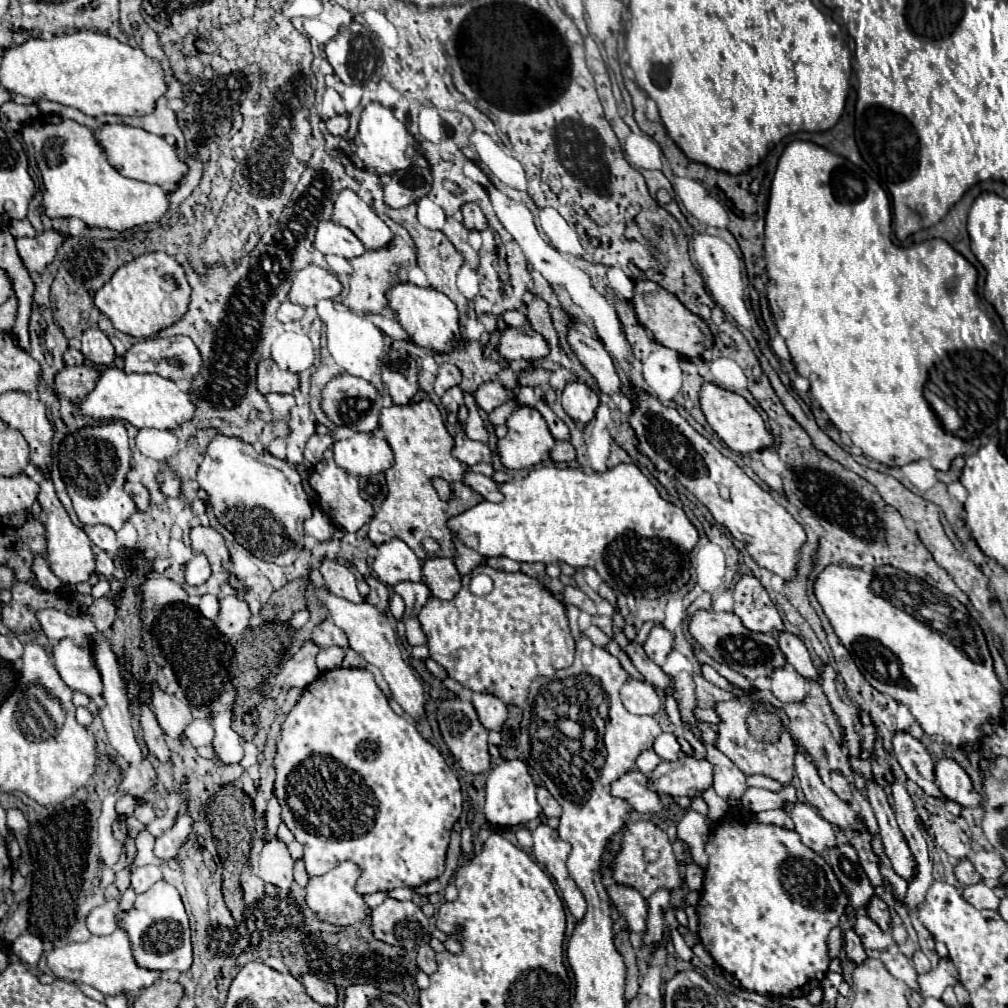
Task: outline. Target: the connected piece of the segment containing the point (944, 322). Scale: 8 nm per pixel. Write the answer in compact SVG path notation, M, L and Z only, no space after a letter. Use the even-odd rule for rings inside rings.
M803 140L791 142L779 158L775 178L771 182L769 208L767 208L765 216L764 259L766 262L765 273L769 280L767 282L767 300L771 306L777 330L785 338L787 348L791 352L795 370L803 378L809 378L813 398L819 402L821 410L825 410L825 414L835 424L835 428L839 432L849 434L853 446L861 448L861 452L865 456L869 456L871 460L877 460L889 468L901 468L905 464L911 464L911 462L917 462L924 458L931 462L931 466L935 470L947 472L951 462L957 456L963 456L967 452L967 442L955 434L949 434L943 428L939 416L933 412L931 404L925 400L923 388L929 378L929 368L935 366L937 370L943 370L945 380L947 380L949 388L953 390L953 394L959 400L965 400L965 404L969 408L969 422L973 424L979 440L983 440L983 438L991 438L997 432L997 424L1001 418L999 410L1003 406L1003 390L1005 390L1005 366L1003 366L1005 352L999 342L999 334L993 330L985 312L981 312L977 306L977 296L975 296L977 270L959 252L955 252L945 240L927 240L927 242L915 244L911 248L895 246L891 238L891 225L892 212L889 208L887 194L871 176L863 176L863 172L855 164L851 164L849 160L845 160L841 156L831 154L829 150L825 150L817 144L803 142ZM907 338L913 338L911 348L907 348Z

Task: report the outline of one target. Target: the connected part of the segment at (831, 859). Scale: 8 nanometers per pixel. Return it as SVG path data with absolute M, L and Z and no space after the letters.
M837 844L823 852L825 862L833 868L839 882L849 890L849 898L857 910L863 910L867 900L875 894L873 886L869 884L859 860L857 852L851 844Z

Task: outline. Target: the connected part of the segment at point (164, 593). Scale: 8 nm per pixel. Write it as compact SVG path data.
M161 576L147 578L139 590L141 590L141 610L143 612L155 606L187 600L187 592L179 584L175 584L173 580L161 578Z

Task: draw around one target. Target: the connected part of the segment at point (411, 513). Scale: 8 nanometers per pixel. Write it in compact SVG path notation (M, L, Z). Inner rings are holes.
M421 400L407 406L393 404L391 408L383 408L379 412L379 426L395 454L395 464L385 472L389 494L369 524L369 538L373 544L387 542L389 538L401 538L421 560L431 556L455 556L453 534L449 534L445 522L453 514L461 514L461 510L467 510L473 502L481 502L483 498L473 494L473 490L461 482L461 474L465 474L467 466L451 456L453 438L445 428L439 408L431 400ZM433 476L441 476L449 482L449 500L439 500L431 486ZM425 538L435 538L439 542L439 552L429 554L423 548Z

